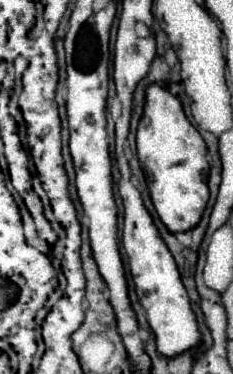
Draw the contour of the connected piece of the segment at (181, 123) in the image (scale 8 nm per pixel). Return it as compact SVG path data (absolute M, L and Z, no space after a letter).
M151 85L147 89L147 103L136 137L137 155L143 173L147 175L155 211L163 225L169 229L169 233L181 233L197 227L209 199L209 163L205 159L207 147L199 131L187 121L181 101L173 97L165 87Z

